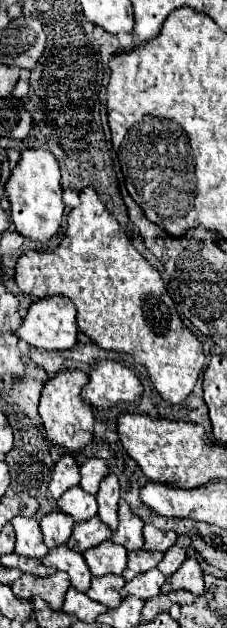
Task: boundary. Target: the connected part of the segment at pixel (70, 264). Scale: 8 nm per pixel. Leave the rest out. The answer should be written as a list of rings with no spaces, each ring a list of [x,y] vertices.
[[[90,186],[80,192],[80,206],[72,208],[68,214],[68,226],[64,232],[64,238],[58,248],[50,252],[34,252],[28,250],[20,256],[16,262],[16,284],[22,292],[30,294],[32,298],[44,298],[62,294],[68,296],[76,310],[76,322],[78,328],[100,348],[104,350],[116,350],[116,352],[128,352],[136,360],[140,360],[148,376],[158,390],[158,394],[170,402],[180,404],[194,388],[202,368],[204,368],[204,352],[202,342],[184,326],[180,320],[172,298],[168,296],[168,290],[164,286],[164,280],[160,272],[132,246],[130,238],[118,224],[118,220],[106,210],[102,200],[98,198],[98,192]]]

